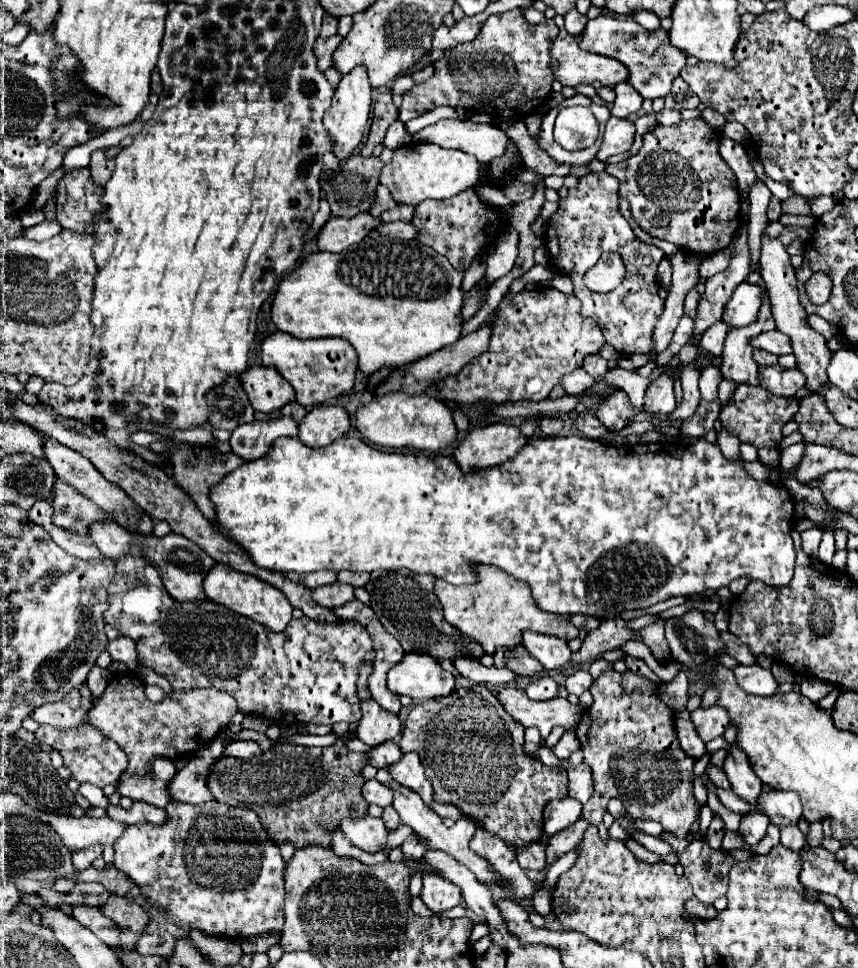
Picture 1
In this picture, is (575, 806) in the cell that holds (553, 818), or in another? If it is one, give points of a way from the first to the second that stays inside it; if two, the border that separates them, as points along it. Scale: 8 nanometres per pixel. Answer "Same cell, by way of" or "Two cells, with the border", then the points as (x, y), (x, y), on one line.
Same cell, by way of (564, 814)

